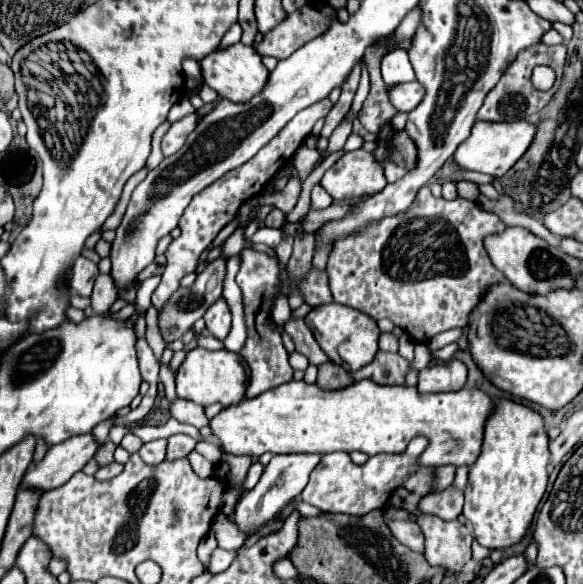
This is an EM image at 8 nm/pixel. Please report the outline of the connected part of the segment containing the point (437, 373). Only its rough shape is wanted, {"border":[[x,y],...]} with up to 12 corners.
{"border":[[431,361],[419,371],[419,393],[461,389],[467,367]]}

